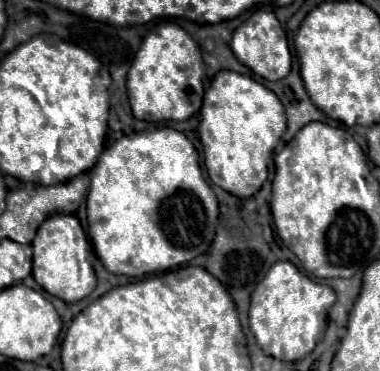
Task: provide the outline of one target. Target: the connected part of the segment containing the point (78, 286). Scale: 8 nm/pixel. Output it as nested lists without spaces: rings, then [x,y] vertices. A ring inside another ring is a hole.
[[[53,215],[45,219],[39,229],[37,237],[32,241],[32,276],[35,281],[53,297],[59,297],[67,303],[79,301],[87,297],[95,285],[95,271],[93,271],[93,250],[79,219],[75,215]]]

